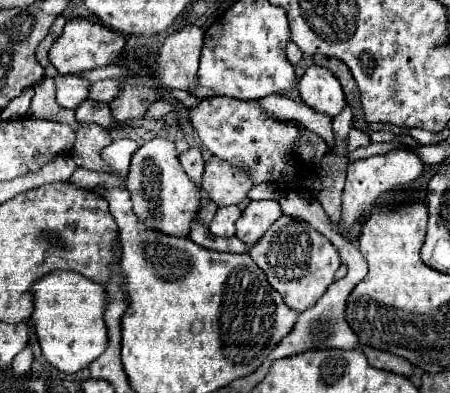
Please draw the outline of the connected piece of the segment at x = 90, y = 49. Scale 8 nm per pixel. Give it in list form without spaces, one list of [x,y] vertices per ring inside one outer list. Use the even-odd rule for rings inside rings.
[[[70,19],[64,27],[64,33],[54,41],[50,49],[50,61],[60,75],[74,75],[96,67],[120,63],[124,45],[126,45],[126,37],[122,33],[116,33],[100,23],[90,23],[88,19]]]

